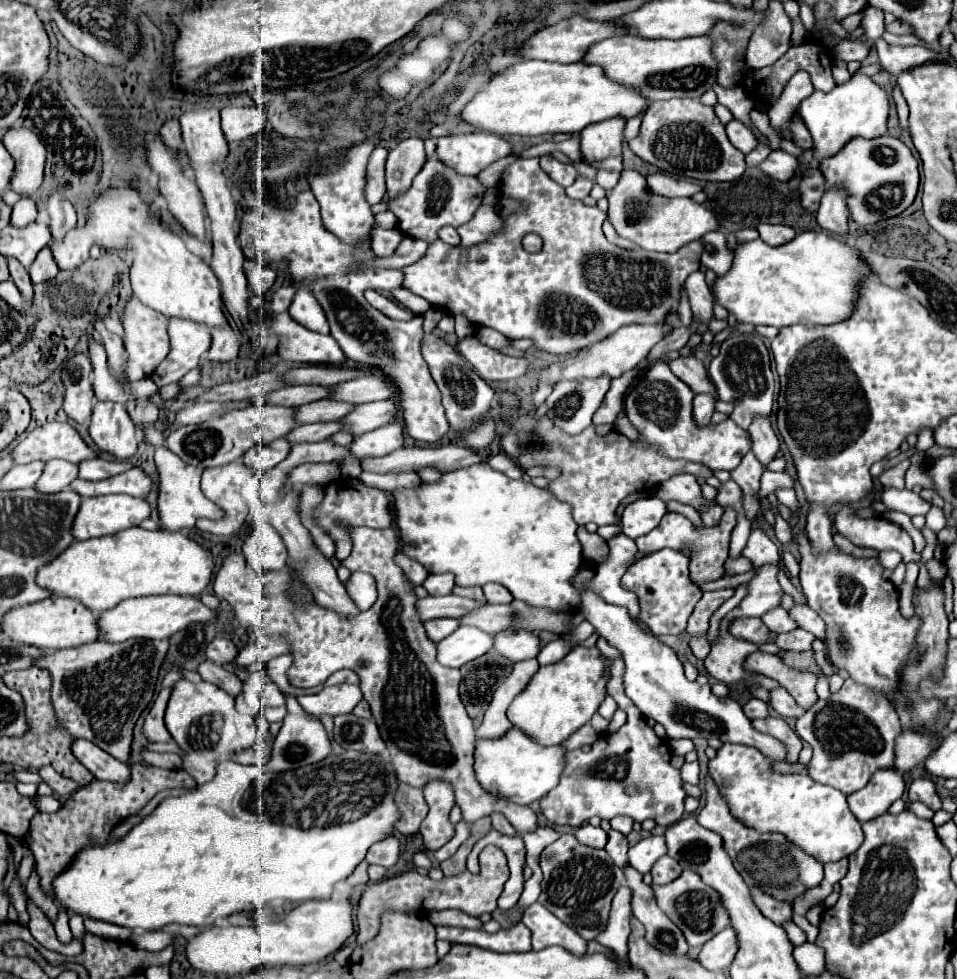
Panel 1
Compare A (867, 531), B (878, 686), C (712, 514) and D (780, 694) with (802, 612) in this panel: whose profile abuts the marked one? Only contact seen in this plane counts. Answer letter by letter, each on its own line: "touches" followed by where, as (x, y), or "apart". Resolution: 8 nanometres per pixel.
A: apart
B: touches (820, 617)
C: apart
D: apart

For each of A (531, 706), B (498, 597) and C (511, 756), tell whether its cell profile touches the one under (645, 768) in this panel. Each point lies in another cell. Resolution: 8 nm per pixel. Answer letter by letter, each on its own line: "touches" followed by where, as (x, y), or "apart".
A: touches (609, 677)
B: apart
C: touches (559, 777)

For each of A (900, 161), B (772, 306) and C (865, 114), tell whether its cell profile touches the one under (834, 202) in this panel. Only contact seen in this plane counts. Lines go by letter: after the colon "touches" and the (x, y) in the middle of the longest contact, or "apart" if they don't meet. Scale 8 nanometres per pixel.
A: touches (847, 196)
B: touches (829, 232)
C: apart

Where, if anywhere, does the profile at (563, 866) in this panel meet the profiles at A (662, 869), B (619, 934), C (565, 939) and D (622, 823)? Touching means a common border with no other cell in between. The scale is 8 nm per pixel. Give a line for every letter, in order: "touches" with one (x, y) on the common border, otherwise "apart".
A: apart
B: touches (609, 910)
C: touches (561, 921)
D: apart

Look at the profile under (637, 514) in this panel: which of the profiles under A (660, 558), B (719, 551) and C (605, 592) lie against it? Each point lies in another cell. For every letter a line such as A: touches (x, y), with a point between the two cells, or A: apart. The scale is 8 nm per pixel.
A: apart
B: touches (651, 529)
C: touches (627, 535)

